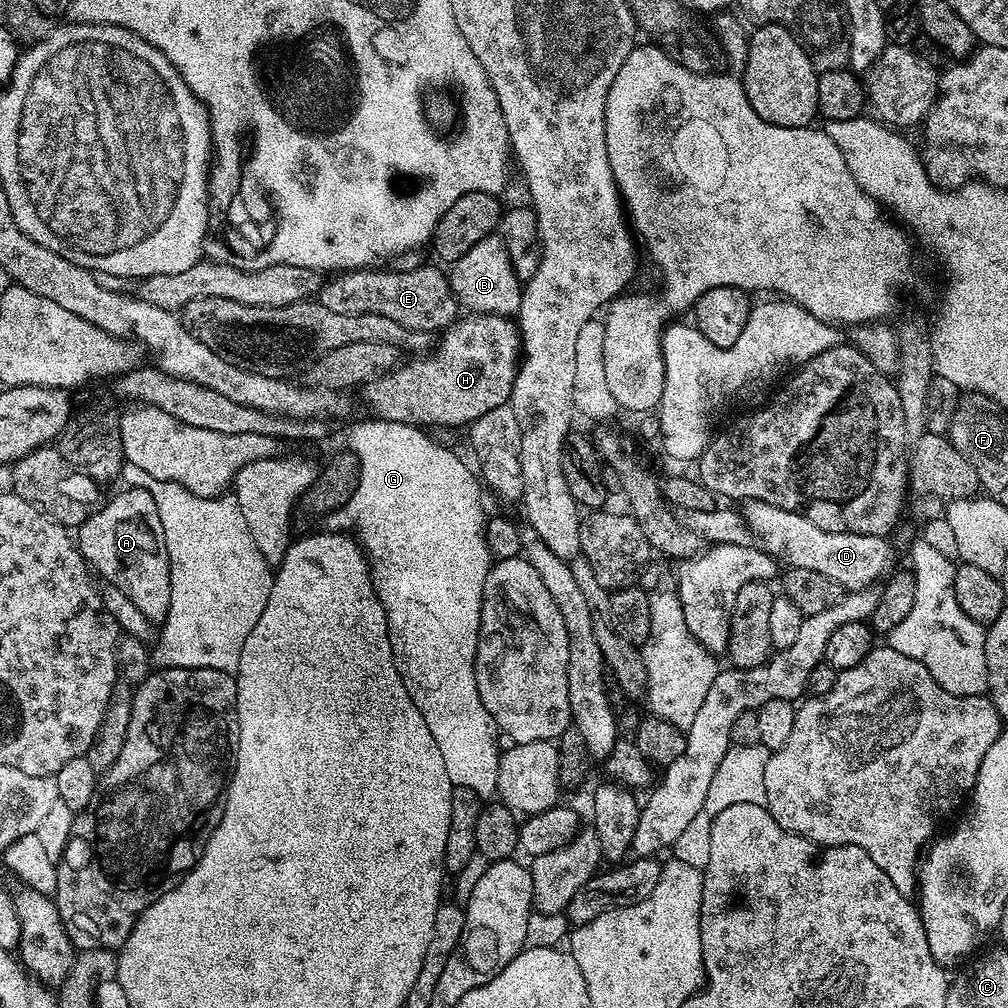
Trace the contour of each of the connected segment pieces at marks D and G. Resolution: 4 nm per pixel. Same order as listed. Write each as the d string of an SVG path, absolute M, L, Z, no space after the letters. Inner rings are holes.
M761 500L747 501L743 505L742 515L759 547L776 557L777 561L784 563L785 560L785 565L793 568L826 574L826 578L838 582L841 589L850 592L871 589L879 585L893 567L892 548L883 536L822 530L822 526L814 526L814 522L802 514L770 506Z
M379 418L367 419L354 425L348 432L347 447L358 458L360 477L358 478L358 490L354 490L354 494L344 505L342 515L348 519L349 526L353 528L351 531L354 533L355 539L363 548L365 556L368 557L368 563L372 569L372 584L386 610L390 646L400 671L400 677L404 680L410 698L414 698L414 706L418 706L422 718L426 718L426 726L430 726L430 734L434 734L434 742L438 742L442 763L446 766L446 775L450 778L452 787L474 790L474 794L478 794L482 798L495 797L498 786L498 762L502 751L502 743L500 744L502 733L497 728L494 718L490 718L490 710L486 710L486 706L482 706L482 698L478 698L478 682L476 681L476 651L480 637L482 594L486 586L488 571L492 569L494 563L490 550L486 546L486 534L484 533L486 515L484 516L484 500L480 497L481 481L473 469L472 473L450 449L435 444L422 433L425 431L422 431L417 425L390 422Z

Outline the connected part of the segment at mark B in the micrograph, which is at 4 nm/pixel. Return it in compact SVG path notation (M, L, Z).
M498 234L482 238L478 246L470 246L470 250L466 250L466 254L451 265L450 279L457 305L469 313L485 312L512 318L520 311L522 282L514 274L504 240Z

